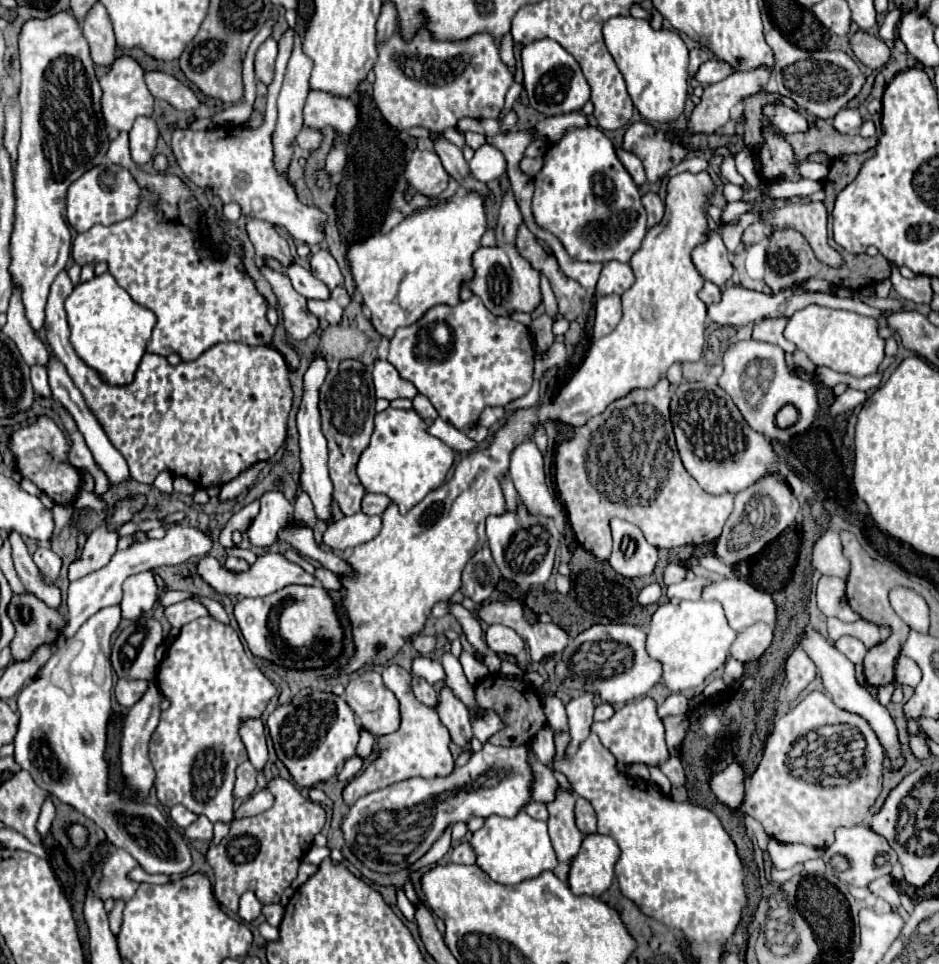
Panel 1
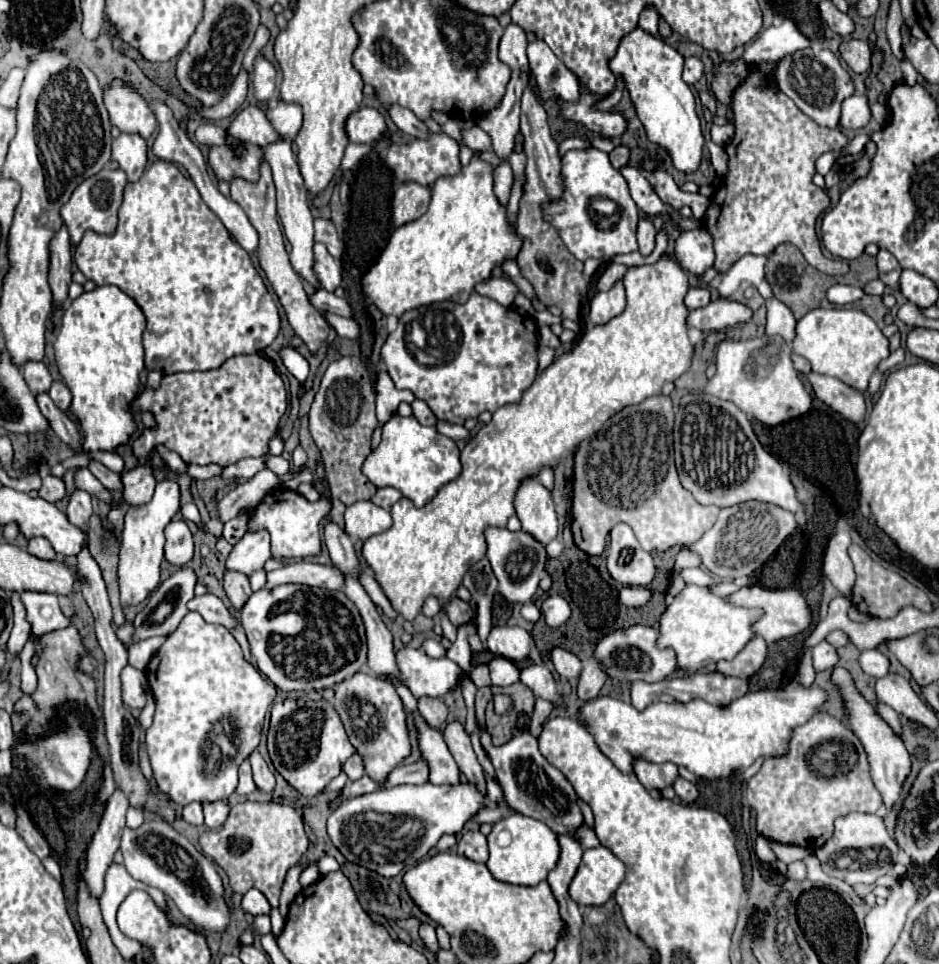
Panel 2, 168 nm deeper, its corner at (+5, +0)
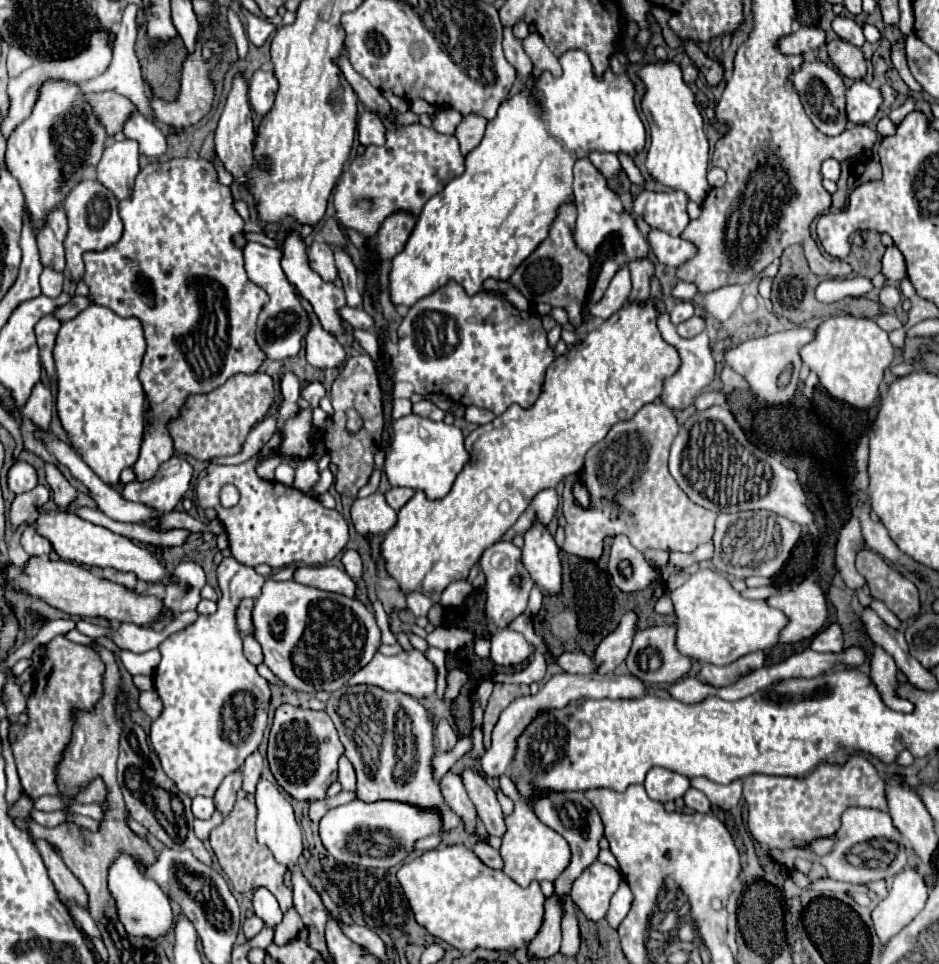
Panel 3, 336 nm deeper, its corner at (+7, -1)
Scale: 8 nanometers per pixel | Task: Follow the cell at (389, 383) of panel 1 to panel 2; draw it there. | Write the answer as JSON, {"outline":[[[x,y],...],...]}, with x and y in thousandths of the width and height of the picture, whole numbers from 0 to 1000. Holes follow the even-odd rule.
{"outline":[[[406,385],[399,393],[399,412],[401,412],[401,436],[406,444],[416,430],[423,428],[423,422],[427,416],[440,416],[442,414],[438,406],[421,404],[412,385]]]}

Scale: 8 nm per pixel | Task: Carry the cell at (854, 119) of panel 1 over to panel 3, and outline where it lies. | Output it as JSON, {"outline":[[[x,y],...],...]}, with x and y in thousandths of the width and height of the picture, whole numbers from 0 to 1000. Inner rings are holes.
{"outline":[[[911,83],[908,89],[902,93],[902,122],[911,129],[928,127],[938,108],[938,93],[923,87],[921,83]]]}

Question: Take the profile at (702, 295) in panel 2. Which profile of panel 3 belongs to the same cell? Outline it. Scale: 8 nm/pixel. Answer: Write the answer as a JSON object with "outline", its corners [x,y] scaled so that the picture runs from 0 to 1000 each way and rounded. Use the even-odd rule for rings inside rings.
{"outline":[[[721,313],[715,322],[715,334],[721,338],[738,328],[738,315],[736,313]]]}

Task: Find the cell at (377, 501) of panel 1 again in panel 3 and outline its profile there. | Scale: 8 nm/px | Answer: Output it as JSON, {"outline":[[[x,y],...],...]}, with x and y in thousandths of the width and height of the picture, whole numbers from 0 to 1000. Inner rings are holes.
{"outline":[[[416,506],[414,510],[412,510],[412,523],[419,527],[419,529],[427,529],[433,521],[436,521],[436,517],[442,512],[442,508],[440,506]]]}

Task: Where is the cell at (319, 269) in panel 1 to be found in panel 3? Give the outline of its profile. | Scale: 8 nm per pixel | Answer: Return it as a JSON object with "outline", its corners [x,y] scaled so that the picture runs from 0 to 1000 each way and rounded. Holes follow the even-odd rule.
{"outline":[[[333,251],[327,259],[329,276],[348,293],[359,288],[359,278],[355,272],[355,257],[348,251]]]}

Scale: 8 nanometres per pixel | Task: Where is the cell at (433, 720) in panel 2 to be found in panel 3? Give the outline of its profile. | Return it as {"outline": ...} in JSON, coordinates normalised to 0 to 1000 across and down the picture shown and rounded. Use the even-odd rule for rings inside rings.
{"outline":[[[468,747],[463,751],[463,766],[465,766],[465,776],[470,780],[478,780],[487,772],[487,761],[474,747]]]}

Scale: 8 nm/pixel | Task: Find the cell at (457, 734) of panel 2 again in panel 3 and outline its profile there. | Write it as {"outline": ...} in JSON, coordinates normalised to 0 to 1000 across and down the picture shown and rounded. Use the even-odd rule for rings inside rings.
{"outline":[[[499,797],[493,801],[493,813],[502,832],[508,836],[508,844],[517,855],[521,867],[534,869],[538,865],[538,846],[525,817],[517,811],[517,807],[512,807],[508,801],[502,801]]]}

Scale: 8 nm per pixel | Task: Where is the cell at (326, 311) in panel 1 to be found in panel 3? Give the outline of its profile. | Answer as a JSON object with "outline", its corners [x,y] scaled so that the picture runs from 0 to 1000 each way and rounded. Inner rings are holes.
{"outline":[[[378,342],[378,351],[389,361],[389,365],[401,376],[404,373],[404,353],[401,353],[401,349],[397,349],[391,342]]]}

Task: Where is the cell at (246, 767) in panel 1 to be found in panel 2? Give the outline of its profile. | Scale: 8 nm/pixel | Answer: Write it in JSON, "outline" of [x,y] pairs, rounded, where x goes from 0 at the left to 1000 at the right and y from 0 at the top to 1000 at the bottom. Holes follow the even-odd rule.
{"outline":[[[259,789],[257,796],[255,796],[255,814],[252,814],[252,823],[255,825],[265,825],[269,823],[274,816],[269,812],[269,806],[267,806],[267,796],[265,796],[265,789]]]}

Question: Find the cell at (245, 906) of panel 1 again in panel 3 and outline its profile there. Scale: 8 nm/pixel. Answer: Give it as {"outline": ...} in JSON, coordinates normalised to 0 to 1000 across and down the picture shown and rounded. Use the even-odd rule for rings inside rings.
{"outline":[[[276,921],[272,927],[269,927],[269,942],[272,942],[272,948],[286,961],[295,961],[299,954],[301,954],[301,946],[293,934],[293,929],[284,923],[284,921]]]}

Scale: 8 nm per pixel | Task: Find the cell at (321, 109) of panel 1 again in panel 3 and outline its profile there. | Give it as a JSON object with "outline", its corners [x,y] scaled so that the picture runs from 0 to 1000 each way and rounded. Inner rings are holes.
{"outline":[[[389,114],[380,127],[380,141],[382,141],[382,147],[387,151],[393,151],[393,149],[410,149],[410,129],[408,124],[399,118],[399,116],[393,116]]]}

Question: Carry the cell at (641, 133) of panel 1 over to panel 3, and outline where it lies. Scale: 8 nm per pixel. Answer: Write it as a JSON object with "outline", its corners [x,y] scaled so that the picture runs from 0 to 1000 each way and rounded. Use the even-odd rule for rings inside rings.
{"outline":[[[632,158],[627,162],[627,166],[632,168],[632,172],[644,183],[644,185],[653,185],[661,178],[661,170],[657,166],[655,160],[640,160],[640,158]]]}

